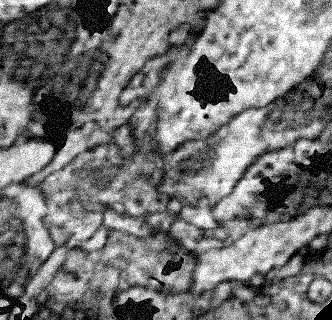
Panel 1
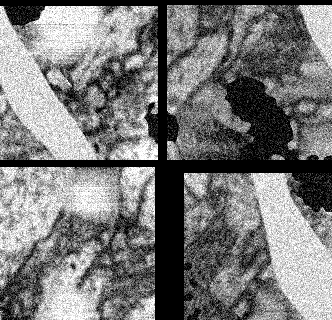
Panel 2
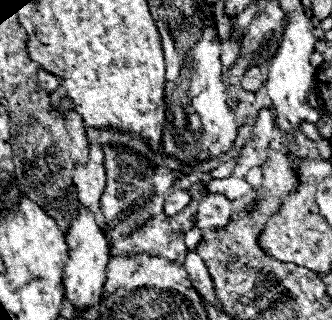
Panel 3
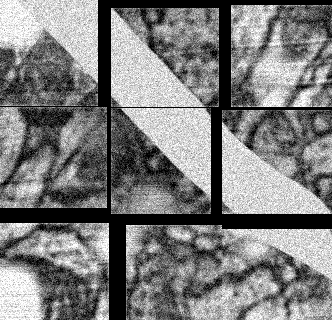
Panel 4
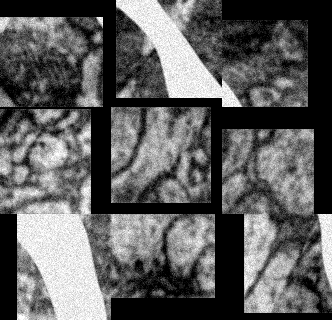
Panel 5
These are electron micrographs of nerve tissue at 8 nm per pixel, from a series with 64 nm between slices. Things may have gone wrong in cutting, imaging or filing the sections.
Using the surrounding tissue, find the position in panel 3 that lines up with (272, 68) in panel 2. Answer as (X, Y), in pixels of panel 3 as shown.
(150, 226)

